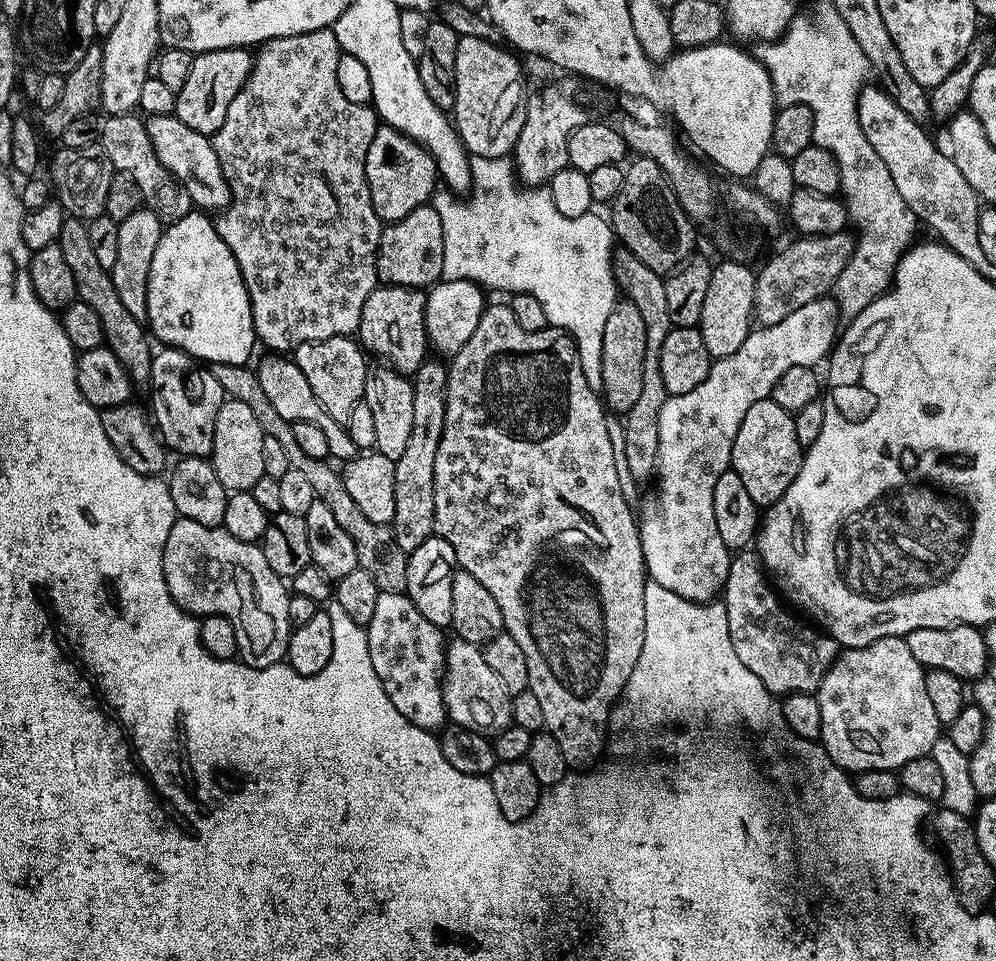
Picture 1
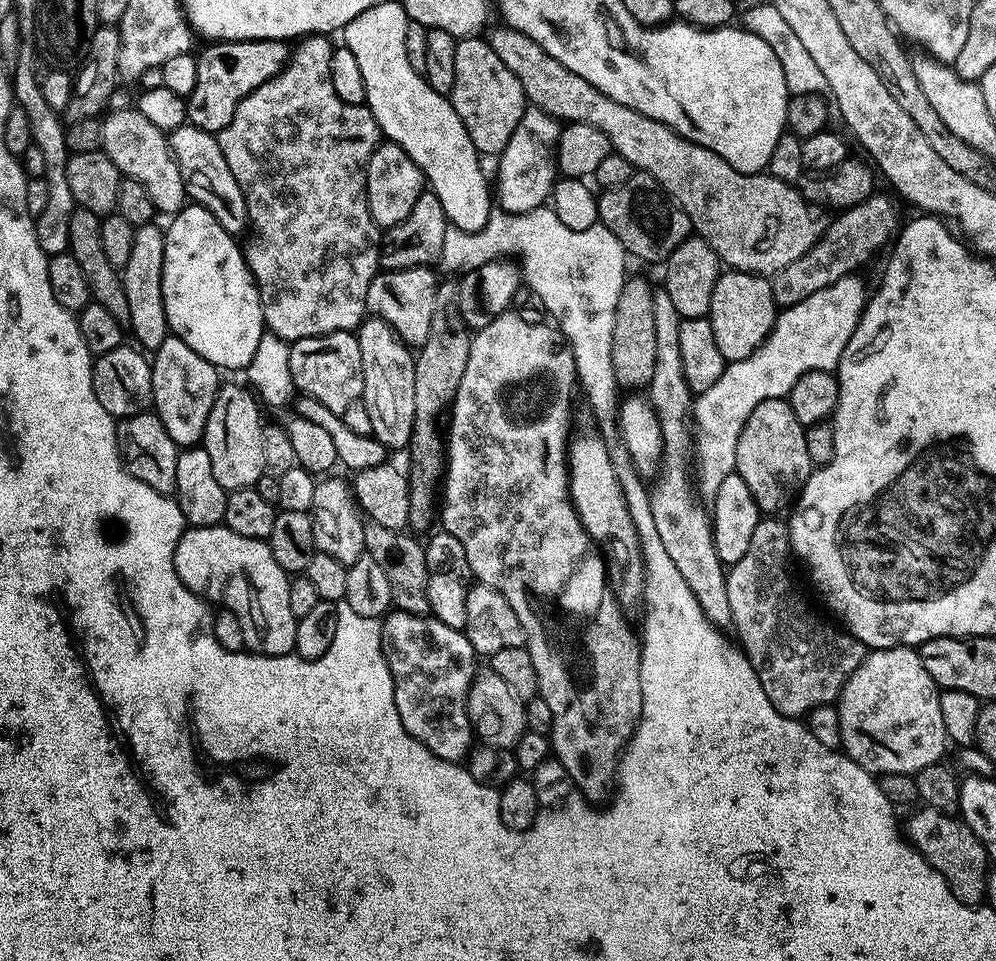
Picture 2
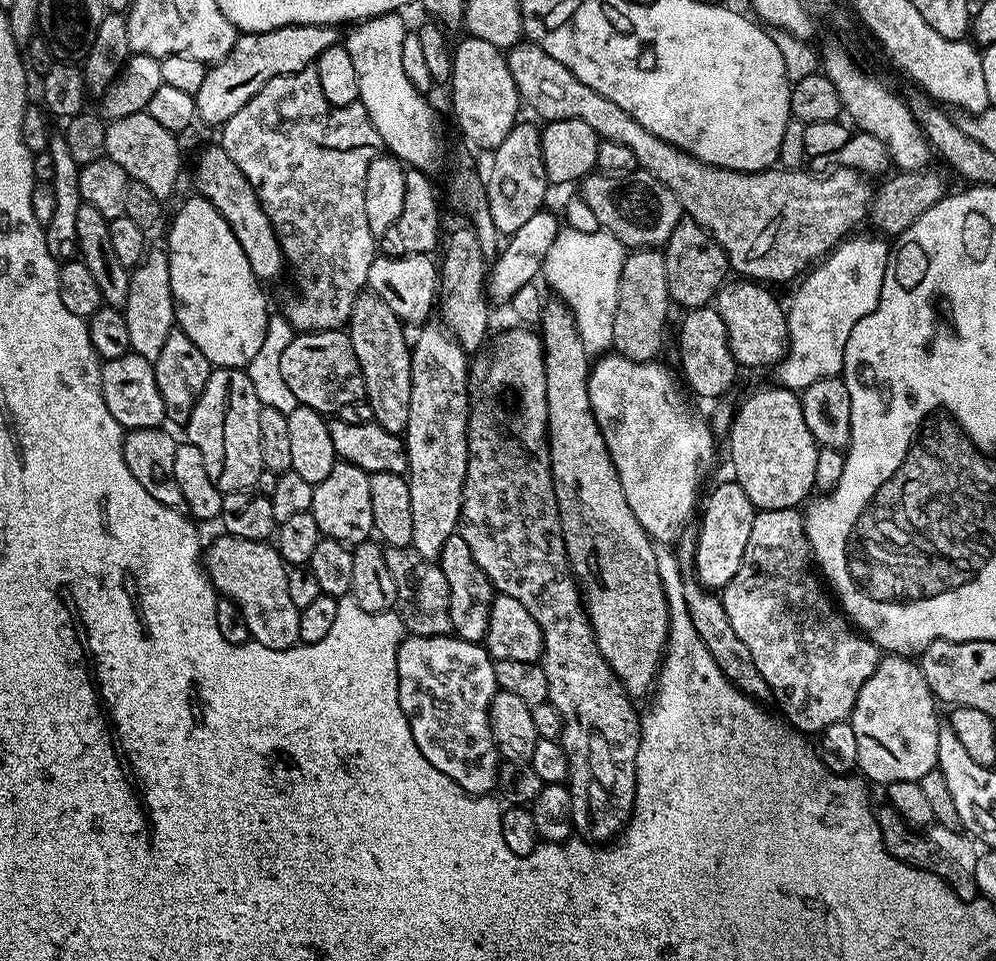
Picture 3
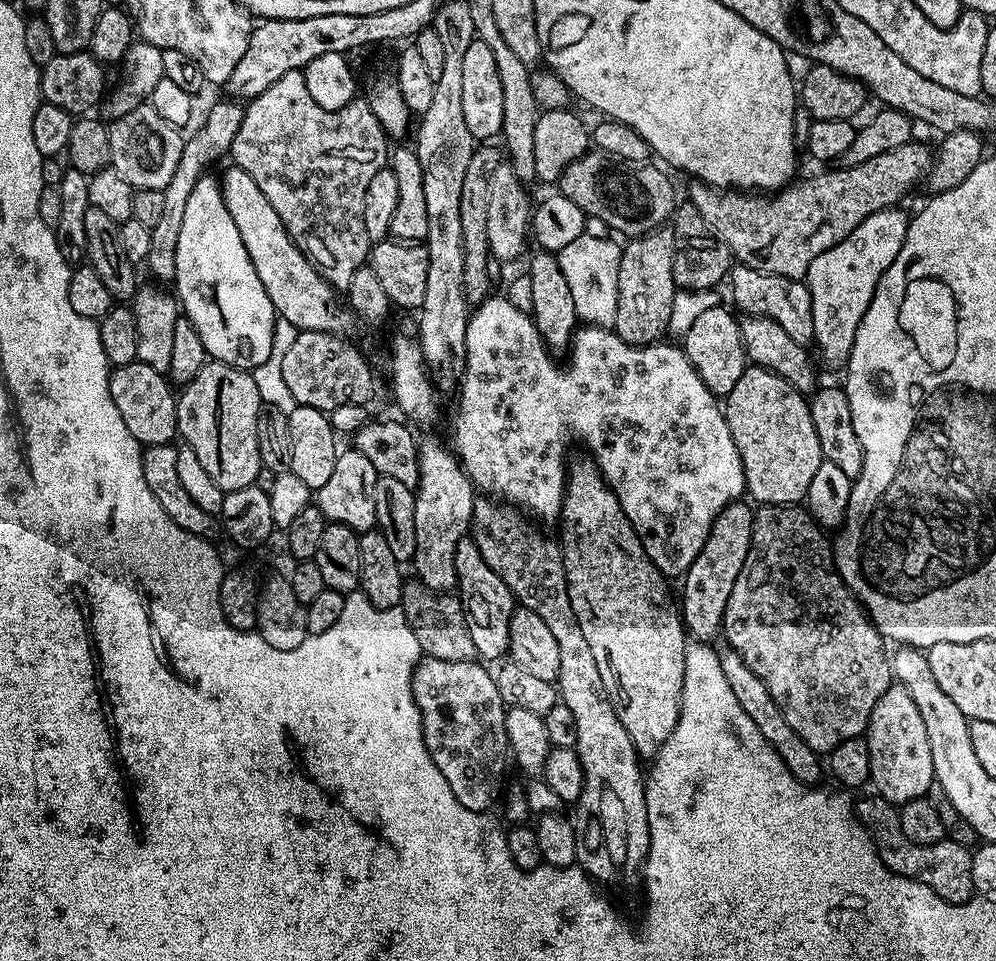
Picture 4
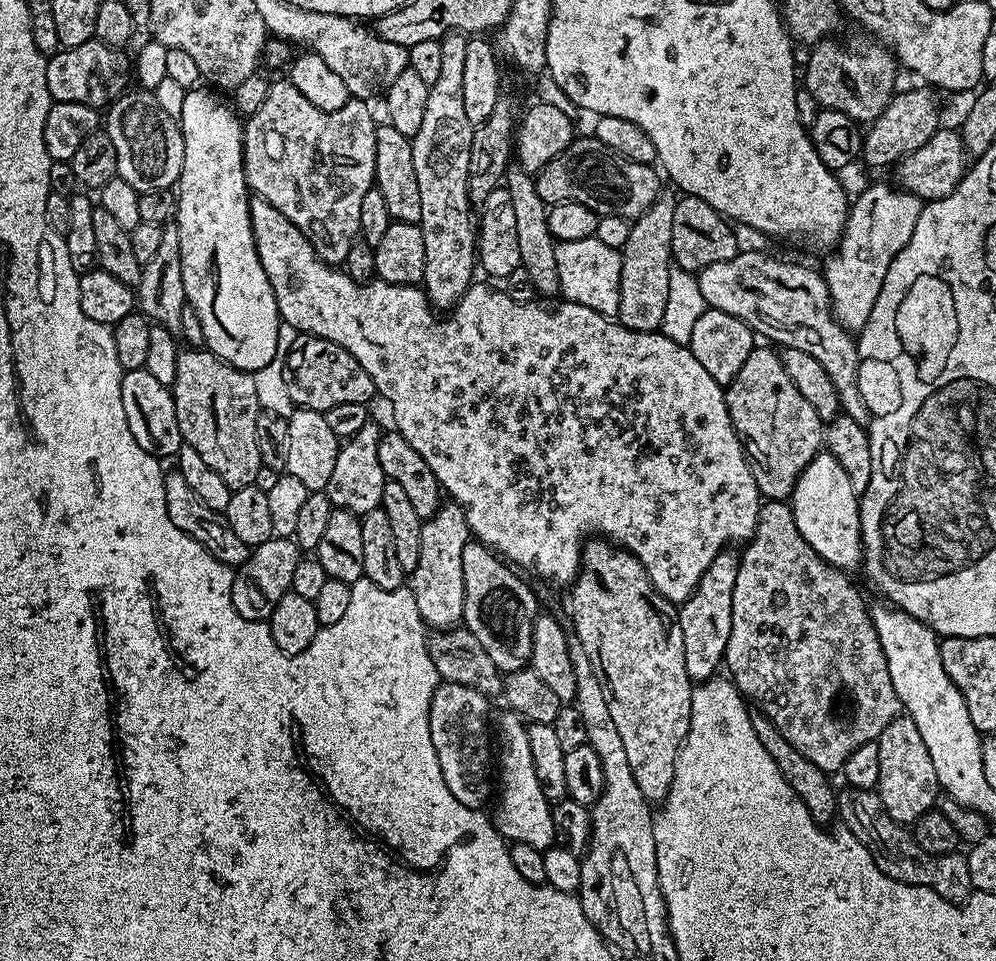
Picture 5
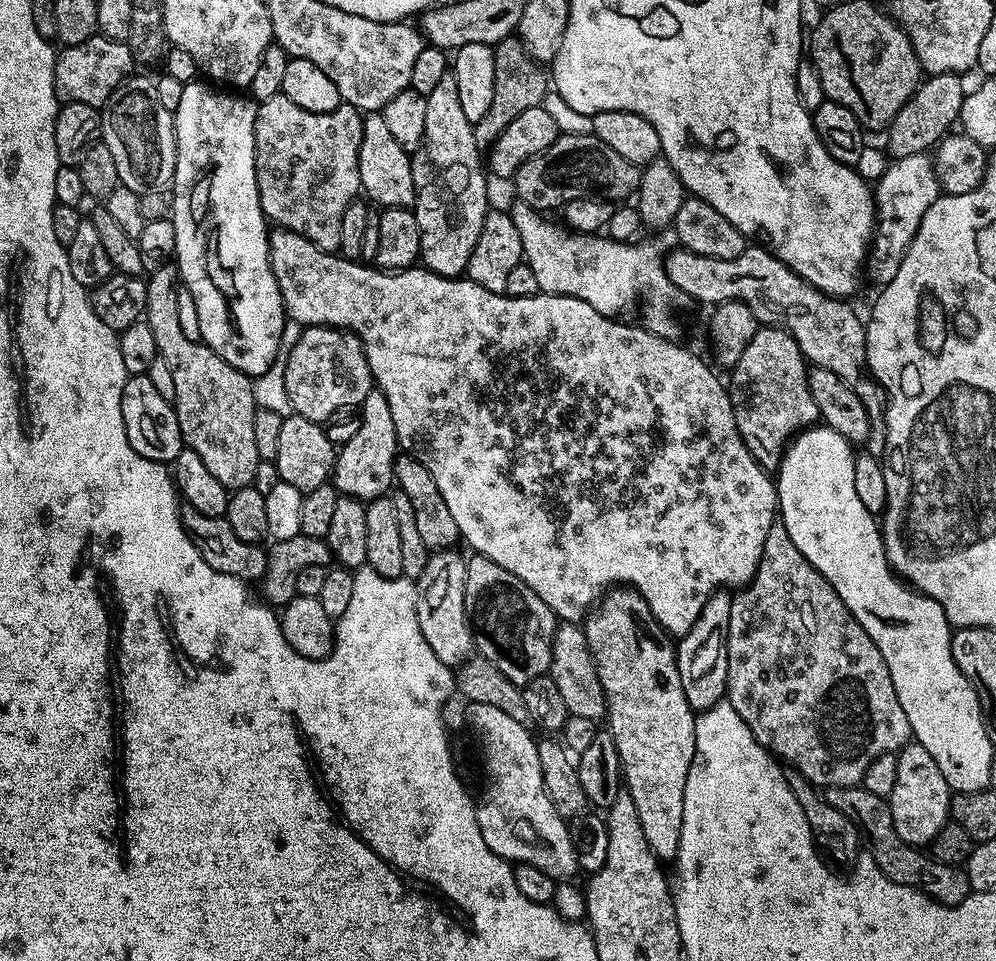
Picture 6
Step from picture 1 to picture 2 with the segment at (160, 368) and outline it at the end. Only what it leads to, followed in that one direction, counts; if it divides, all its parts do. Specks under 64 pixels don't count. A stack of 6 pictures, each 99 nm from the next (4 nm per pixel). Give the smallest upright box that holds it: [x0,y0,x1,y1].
[150,334,222,449]

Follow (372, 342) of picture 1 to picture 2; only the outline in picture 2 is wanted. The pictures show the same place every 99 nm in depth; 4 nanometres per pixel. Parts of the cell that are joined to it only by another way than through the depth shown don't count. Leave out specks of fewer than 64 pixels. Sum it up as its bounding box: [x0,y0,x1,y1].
[367,267,438,346]

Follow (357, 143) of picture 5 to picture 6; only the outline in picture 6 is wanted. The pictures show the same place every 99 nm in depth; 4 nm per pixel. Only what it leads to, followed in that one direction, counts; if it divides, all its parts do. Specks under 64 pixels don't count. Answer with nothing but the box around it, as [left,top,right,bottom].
[256,94,362,252]

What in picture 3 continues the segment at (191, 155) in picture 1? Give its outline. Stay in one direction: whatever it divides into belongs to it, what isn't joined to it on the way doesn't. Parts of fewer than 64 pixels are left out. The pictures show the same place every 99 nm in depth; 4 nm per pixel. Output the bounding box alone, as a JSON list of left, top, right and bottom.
[195,146,286,281]

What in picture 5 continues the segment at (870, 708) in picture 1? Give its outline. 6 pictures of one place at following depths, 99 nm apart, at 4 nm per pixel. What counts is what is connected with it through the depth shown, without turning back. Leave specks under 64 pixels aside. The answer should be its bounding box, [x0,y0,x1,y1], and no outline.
[878,714,942,826]

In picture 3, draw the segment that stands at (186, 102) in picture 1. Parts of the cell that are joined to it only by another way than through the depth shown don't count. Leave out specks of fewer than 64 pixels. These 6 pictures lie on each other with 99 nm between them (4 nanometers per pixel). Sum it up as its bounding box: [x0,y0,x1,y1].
[196,24,341,125]

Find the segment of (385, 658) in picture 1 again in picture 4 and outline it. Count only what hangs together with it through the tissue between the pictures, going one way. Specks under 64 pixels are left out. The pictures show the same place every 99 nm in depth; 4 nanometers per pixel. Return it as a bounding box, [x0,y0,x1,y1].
[412,656,510,812]

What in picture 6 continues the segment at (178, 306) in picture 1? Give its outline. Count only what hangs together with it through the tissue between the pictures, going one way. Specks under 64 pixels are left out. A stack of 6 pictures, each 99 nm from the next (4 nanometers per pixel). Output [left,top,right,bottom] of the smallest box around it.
[170,82,286,378]

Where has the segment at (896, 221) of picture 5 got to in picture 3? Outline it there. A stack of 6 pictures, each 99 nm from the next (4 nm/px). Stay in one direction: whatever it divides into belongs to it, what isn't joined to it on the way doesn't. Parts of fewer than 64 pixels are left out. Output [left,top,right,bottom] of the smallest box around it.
[774,235,890,390]

